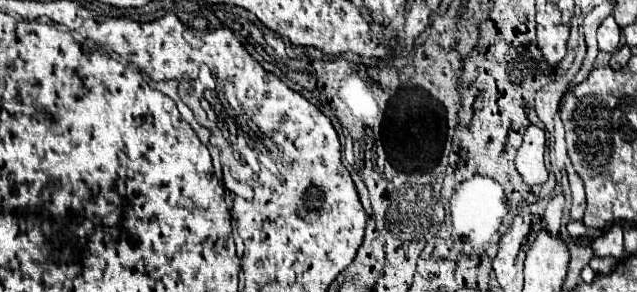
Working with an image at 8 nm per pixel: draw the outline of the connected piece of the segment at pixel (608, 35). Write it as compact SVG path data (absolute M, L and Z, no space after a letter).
M608 16L598 28L598 48L600 52L612 54L618 50L618 42L620 42L620 26L612 16Z

